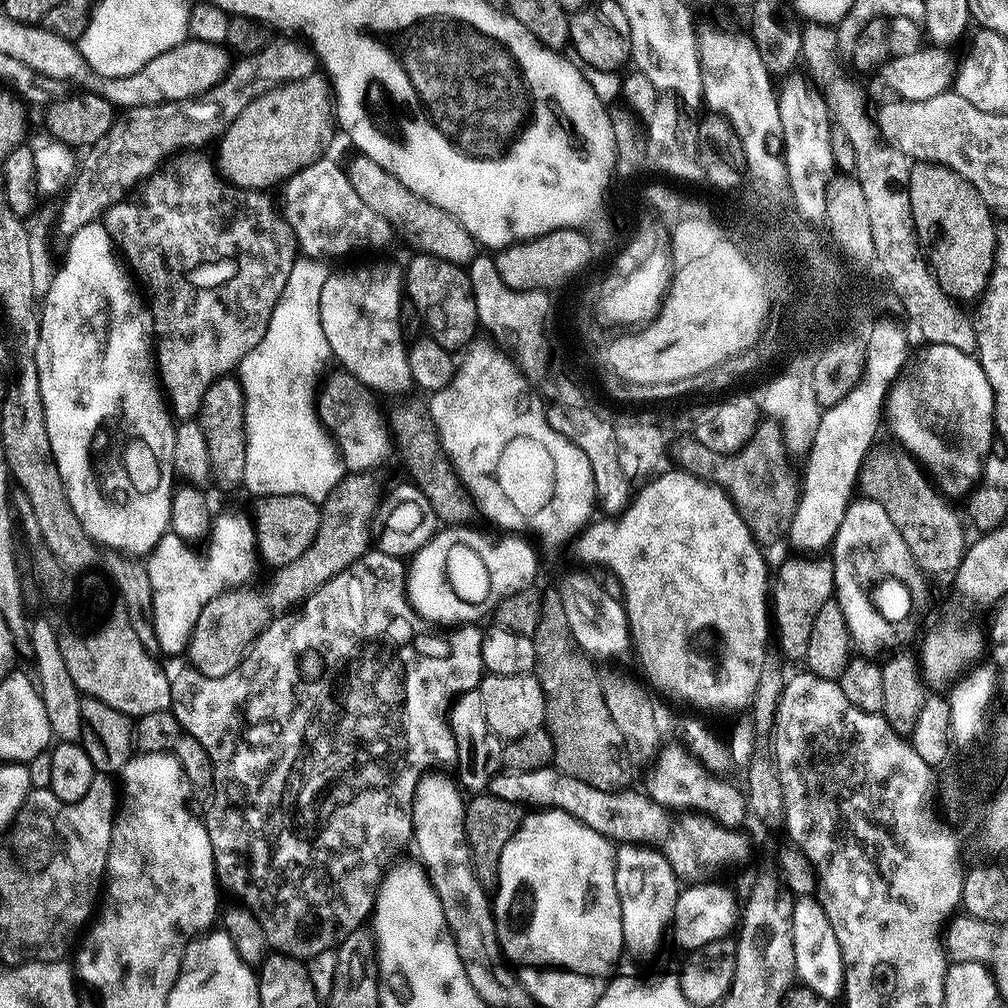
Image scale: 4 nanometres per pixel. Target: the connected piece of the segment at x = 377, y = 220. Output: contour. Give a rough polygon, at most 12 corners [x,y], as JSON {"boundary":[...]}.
{"boundary":[[326,156],[287,179],[282,214],[310,260],[394,237]]}

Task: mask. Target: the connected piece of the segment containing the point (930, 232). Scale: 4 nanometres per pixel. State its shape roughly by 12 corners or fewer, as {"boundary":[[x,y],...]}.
{"boundary":[[913,163],[916,239],[945,295],[979,301],[993,209],[942,164]]}

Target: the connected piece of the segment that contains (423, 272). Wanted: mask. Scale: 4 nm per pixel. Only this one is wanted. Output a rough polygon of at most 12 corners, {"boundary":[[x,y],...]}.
{"boundary":[[416,254],[406,296],[431,339],[467,349],[480,323],[461,265]]}

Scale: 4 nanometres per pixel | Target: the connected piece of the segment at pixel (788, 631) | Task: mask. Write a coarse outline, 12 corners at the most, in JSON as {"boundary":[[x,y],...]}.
{"boundary":[[788,560],[770,600],[781,652],[804,660],[835,584],[827,562]]}

